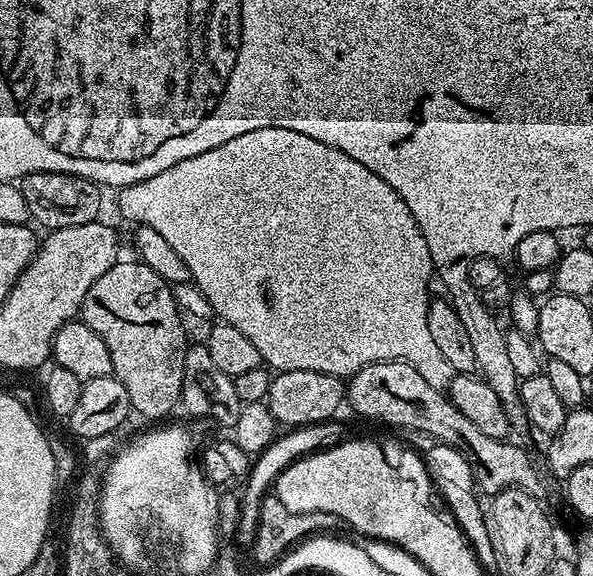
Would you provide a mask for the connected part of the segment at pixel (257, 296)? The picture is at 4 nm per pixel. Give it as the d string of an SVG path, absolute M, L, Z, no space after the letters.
M261 127L257 131L245 131L245 135L237 135L233 139L229 139L229 143L221 143L221 147L213 147L213 151L201 151L201 155L193 155L193 159L181 159L181 163L173 163L173 167L169 167L169 171L161 171L161 175L153 175L153 179L145 179L141 183L122 186L118 193L120 215L127 221L135 221L136 226L148 225L157 231L173 247L174 251L177 251L182 262L189 267L189 275L194 287L199 288L200 295L211 304L212 311L219 316L216 318L224 325L237 327L237 331L246 335L253 343L253 347L257 347L257 351L263 356L264 366L281 373L285 371L319 371L325 375L350 379L357 371L361 371L361 367L369 367L373 363L382 361L404 361L417 367L418 373L424 377L425 383L429 383L429 387L443 391L450 386L453 370L449 367L449 363L445 363L441 351L437 351L437 343L433 343L433 338L429 336L427 316L433 300L430 289L431 281L433 282L433 266L429 247L425 247L425 235L421 235L421 231L417 227L417 219L413 219L409 207L405 207L405 199L401 199L401 195L397 195L397 191L393 191L393 187L389 187L389 183L385 183L385 179L373 175L373 171L369 171L369 167L365 167L361 163L357 163L357 159L345 155L345 151L334 149L325 143L317 143L317 139L309 139L309 135L301 135L301 131L285 131L285 127Z

